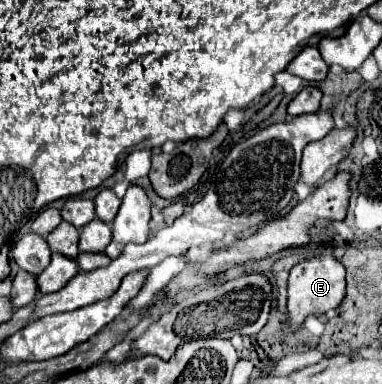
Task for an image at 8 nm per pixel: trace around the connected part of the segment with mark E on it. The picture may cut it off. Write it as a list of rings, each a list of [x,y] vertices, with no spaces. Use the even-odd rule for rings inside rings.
[[[324,241],[320,245],[320,253],[312,259],[300,261],[290,269],[288,277],[288,321],[290,329],[300,327],[306,315],[318,315],[326,313],[330,309],[336,309],[346,293],[346,269],[340,263],[340,259],[334,255],[334,245],[330,241]]]

